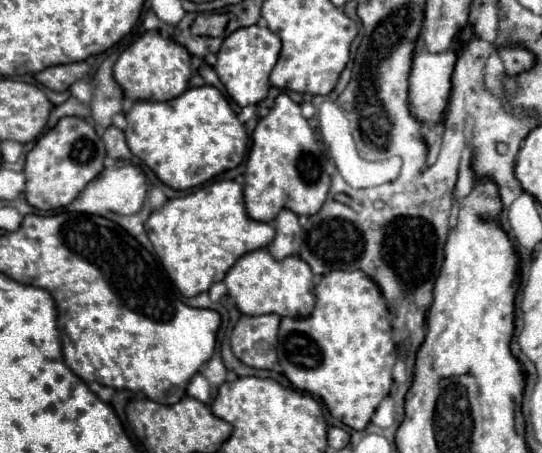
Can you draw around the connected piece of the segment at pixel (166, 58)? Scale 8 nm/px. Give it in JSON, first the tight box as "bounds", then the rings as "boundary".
{"bounds":[114,31,192,101],"boundary":[[[146,31],[128,49],[124,49],[114,63],[114,79],[124,89],[124,95],[134,101],[170,101],[188,89],[190,77],[192,67],[186,47],[172,39],[160,37],[158,31]]]}

